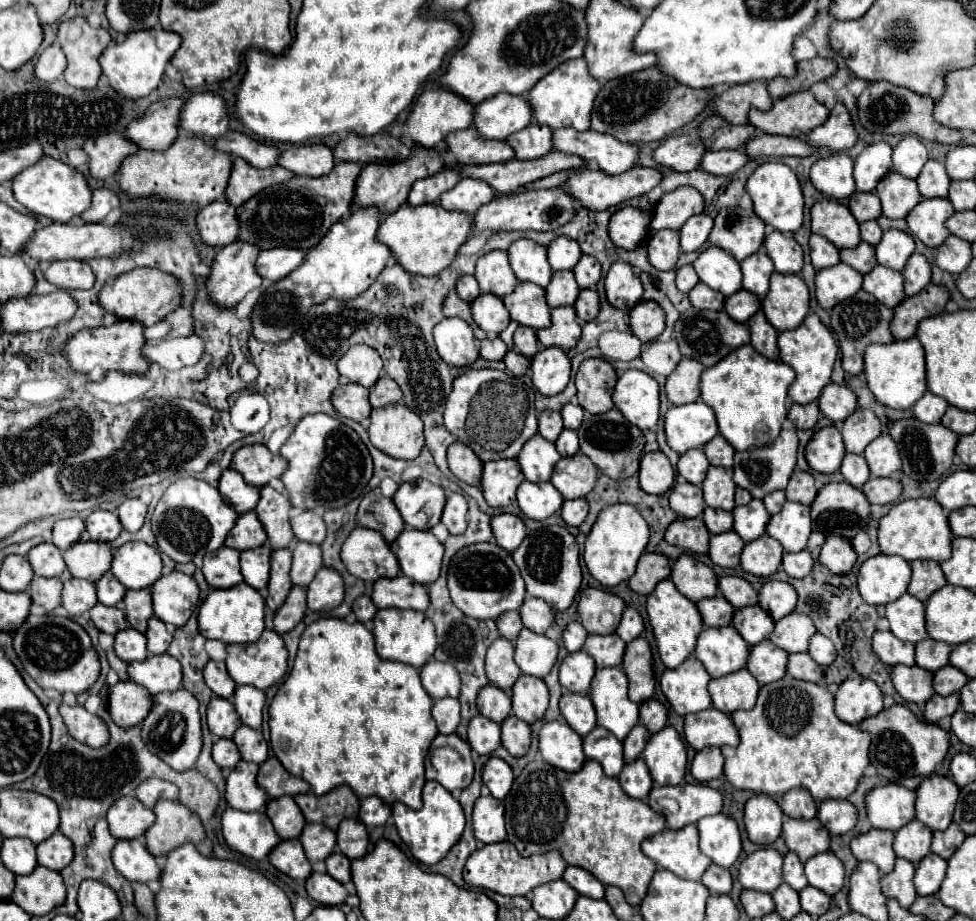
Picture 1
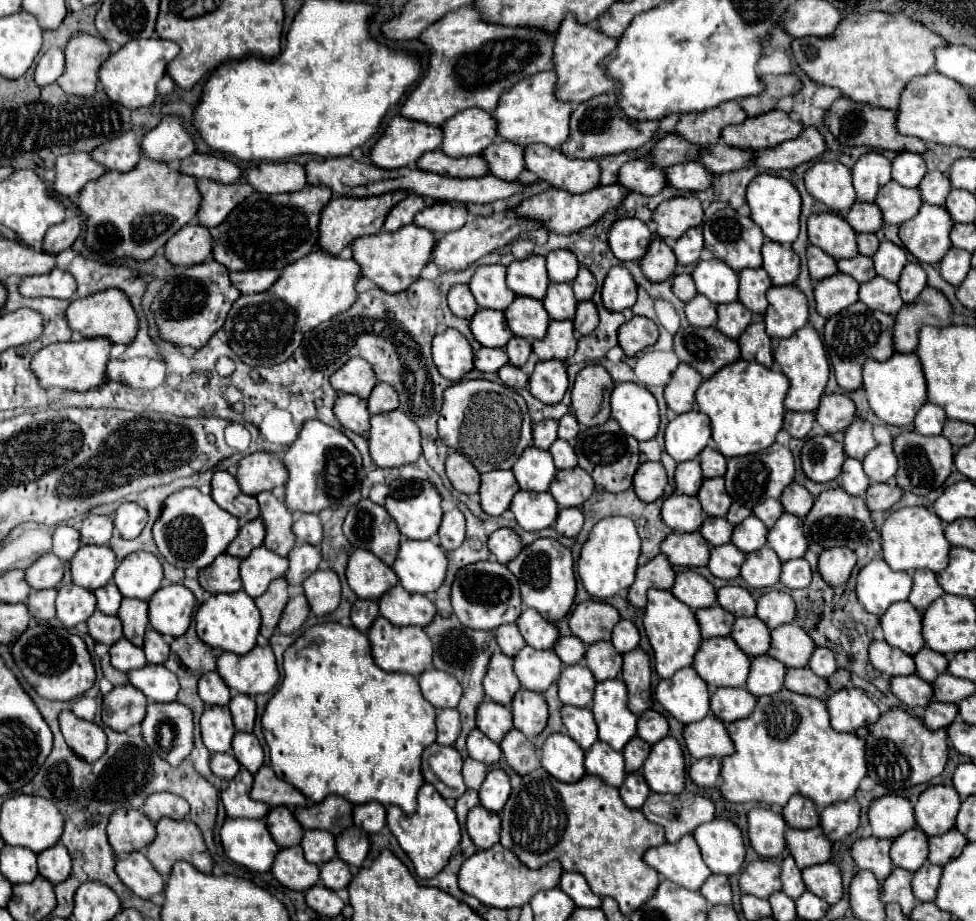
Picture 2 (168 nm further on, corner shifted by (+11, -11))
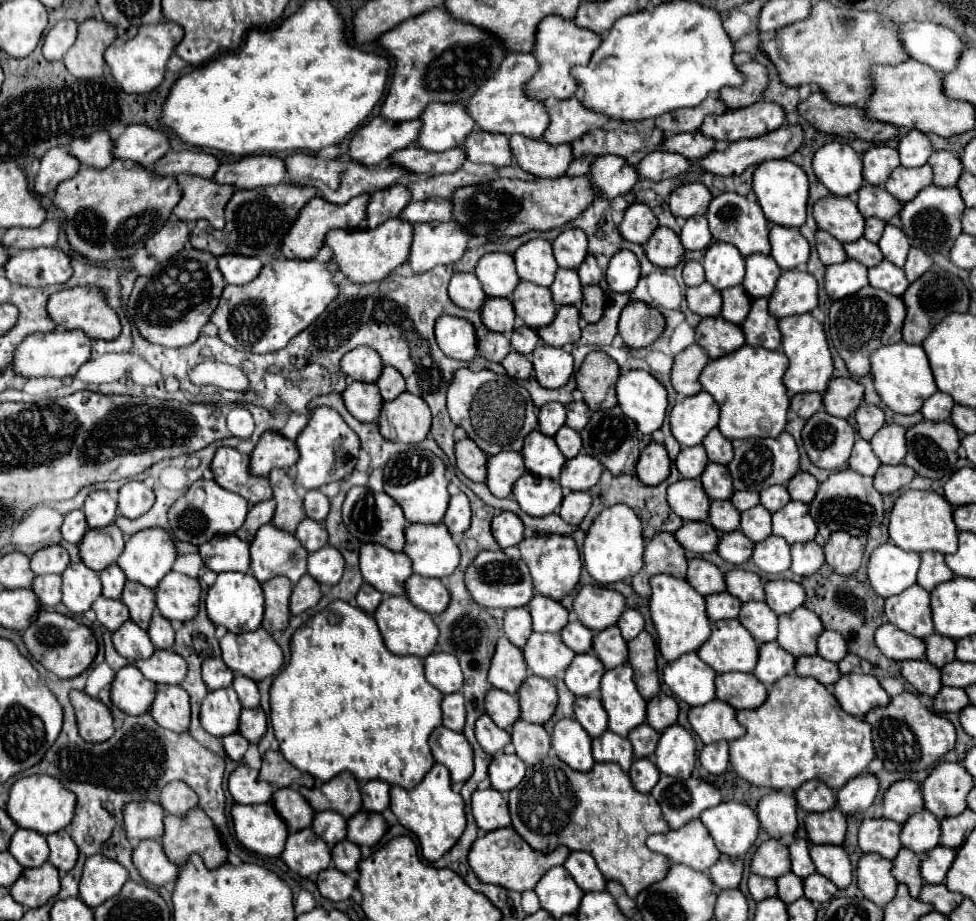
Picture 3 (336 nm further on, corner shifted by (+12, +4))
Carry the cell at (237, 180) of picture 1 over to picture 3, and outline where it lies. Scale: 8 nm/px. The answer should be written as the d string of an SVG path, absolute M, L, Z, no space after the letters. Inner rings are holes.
M177 177L177 183L181 201L173 207L173 215L187 223L205 219L215 229L223 229L223 209L235 189L231 189L231 185L215 185L215 181L201 177Z

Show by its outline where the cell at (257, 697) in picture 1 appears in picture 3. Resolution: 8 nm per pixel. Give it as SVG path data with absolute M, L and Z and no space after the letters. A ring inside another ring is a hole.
M237 675L233 679L233 689L237 691L239 695L239 701L245 709L255 709L259 707L259 689L257 689L257 683L243 677L243 675Z

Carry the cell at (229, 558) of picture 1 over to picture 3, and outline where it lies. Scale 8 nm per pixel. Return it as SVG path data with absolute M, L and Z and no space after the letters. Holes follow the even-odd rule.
M219 535L199 547L203 563L211 571L249 571L249 543L237 535Z

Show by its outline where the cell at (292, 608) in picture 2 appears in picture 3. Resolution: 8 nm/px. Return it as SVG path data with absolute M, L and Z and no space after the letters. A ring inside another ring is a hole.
M303 575L299 583L295 583L293 593L291 593L291 613L301 615L303 611L315 607L319 599L321 599L319 583L311 575Z

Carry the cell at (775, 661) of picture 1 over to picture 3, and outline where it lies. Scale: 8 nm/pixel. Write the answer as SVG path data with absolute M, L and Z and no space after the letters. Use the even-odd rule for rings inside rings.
M773 641L773 643L763 643L759 647L759 661L753 675L761 683L771 687L775 681L785 677L793 667L795 667L795 657L787 653L777 641Z

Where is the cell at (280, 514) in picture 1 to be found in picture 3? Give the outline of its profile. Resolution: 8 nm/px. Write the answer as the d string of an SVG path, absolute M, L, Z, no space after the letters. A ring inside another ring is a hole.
M273 469L269 473L269 481L273 487L273 499L277 501L273 525L295 533L301 519L305 519L303 499L295 493L295 483L283 469Z

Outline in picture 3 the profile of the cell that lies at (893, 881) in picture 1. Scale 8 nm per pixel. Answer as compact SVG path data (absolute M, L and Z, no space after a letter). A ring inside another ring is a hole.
M903 847L893 859L893 873L899 883L905 883L909 887L911 897L919 895L925 881L921 877L921 859L917 857L917 853Z

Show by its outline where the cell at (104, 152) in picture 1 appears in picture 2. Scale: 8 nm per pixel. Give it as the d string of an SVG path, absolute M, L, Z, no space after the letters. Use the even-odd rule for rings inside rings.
M88 152L64 154L56 160L54 192L60 196L68 196L70 200L76 200L82 188L88 182L100 178L104 172L106 168L100 166L96 160L92 160L92 154Z

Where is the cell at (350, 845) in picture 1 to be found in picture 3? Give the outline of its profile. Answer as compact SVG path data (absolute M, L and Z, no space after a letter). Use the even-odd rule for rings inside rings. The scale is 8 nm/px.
M359 811L355 817L347 821L347 839L355 841L355 845L373 847L389 829L389 823L381 813Z

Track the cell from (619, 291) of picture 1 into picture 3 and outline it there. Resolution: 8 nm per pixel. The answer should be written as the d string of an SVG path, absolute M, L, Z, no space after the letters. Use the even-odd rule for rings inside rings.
M617 251L607 267L607 283L617 293L631 293L637 287L641 275L641 265L633 251Z

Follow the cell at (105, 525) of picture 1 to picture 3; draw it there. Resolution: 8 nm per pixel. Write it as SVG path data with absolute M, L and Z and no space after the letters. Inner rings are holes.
M93 491L85 499L83 511L89 527L105 527L115 521L117 501L107 491Z

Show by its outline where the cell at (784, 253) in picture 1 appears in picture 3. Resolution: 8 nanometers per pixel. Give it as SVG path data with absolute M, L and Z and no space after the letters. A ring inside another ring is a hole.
M773 225L771 227L771 257L781 269L797 269L807 263L811 247L809 241L799 233L799 229Z

